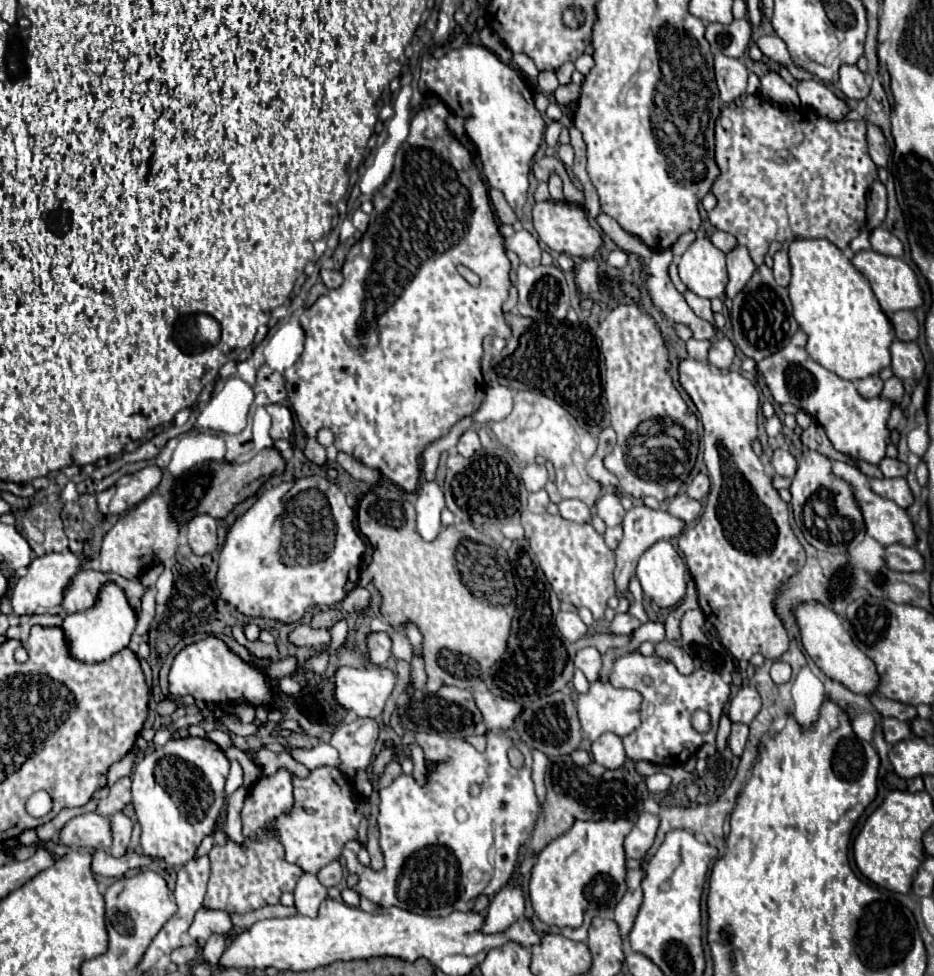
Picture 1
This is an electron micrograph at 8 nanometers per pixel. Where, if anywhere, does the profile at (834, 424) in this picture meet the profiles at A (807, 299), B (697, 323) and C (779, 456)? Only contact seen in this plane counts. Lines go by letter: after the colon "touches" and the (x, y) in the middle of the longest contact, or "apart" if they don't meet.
A: touches (820, 363)
B: apart
C: apart

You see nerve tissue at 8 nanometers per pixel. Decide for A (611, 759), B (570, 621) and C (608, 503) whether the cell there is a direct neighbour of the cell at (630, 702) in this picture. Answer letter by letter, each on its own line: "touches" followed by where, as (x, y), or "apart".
A: touches (607, 732)
B: apart
C: apart

